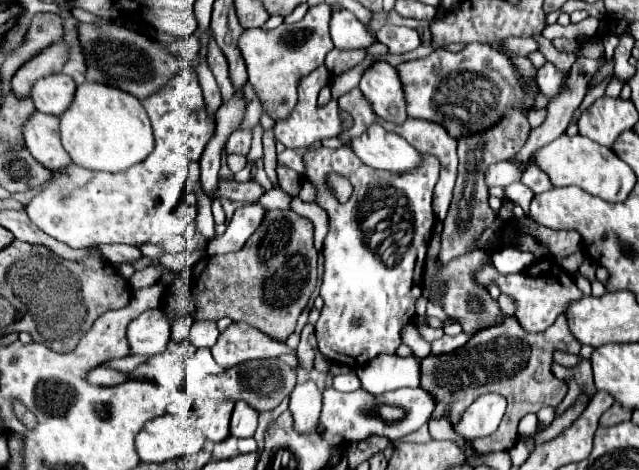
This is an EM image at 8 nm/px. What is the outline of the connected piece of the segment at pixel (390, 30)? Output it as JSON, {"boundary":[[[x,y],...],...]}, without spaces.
{"boundary":[[[385,24],[377,32],[377,40],[381,44],[385,44],[389,48],[389,52],[393,52],[393,54],[403,54],[409,50],[415,50],[421,44],[417,30],[405,28],[405,26],[393,26],[393,24]]]}

